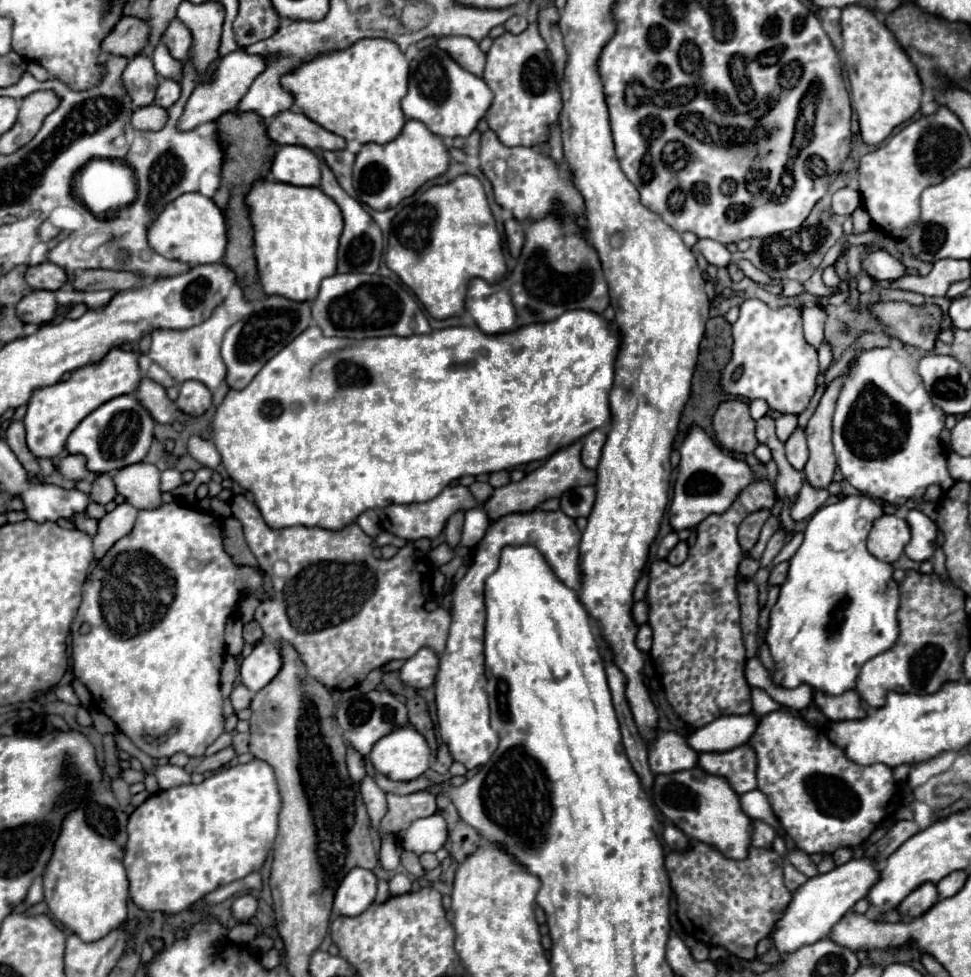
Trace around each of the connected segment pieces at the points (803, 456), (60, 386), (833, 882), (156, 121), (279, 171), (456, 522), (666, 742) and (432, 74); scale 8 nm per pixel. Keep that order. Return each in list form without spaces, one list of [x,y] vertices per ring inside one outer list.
[[[795,429],[795,433],[789,437],[789,441],[785,443],[785,453],[787,453],[787,461],[791,463],[793,469],[801,471],[805,467],[809,451],[807,451],[805,435],[801,429]]]
[[[111,349],[99,363],[73,371],[67,381],[35,389],[27,401],[27,413],[23,417],[29,451],[35,455],[35,459],[55,459],[65,449],[67,437],[83,417],[113,397],[135,393],[139,379],[141,371],[137,363],[137,351]]]
[[[851,859],[849,863],[835,867],[833,871],[825,875],[811,877],[805,885],[801,885],[791,901],[787,903],[783,915],[775,923],[775,929],[771,933],[773,947],[783,953],[795,953],[795,949],[801,949],[803,945],[813,945],[815,941],[825,939],[833,925],[863,897],[867,897],[867,891],[877,883],[879,875],[869,859]]]
[[[147,105],[141,109],[135,109],[133,113],[133,127],[139,131],[155,131],[163,129],[163,121],[167,121],[167,111],[159,105]]]
[[[285,145],[277,151],[271,165],[271,179],[297,187],[319,187],[321,163],[317,153],[307,147]]]
[[[457,511],[457,513],[453,513],[453,515],[449,517],[449,521],[447,521],[445,535],[447,535],[447,543],[449,543],[451,547],[455,547],[455,545],[459,543],[459,539],[461,539],[463,517],[465,517],[465,513],[463,513],[463,511]]]
[[[657,729],[655,741],[647,745],[647,753],[653,773],[675,773],[697,765],[697,753],[687,745],[685,737],[673,731]]]
[[[423,47],[419,55],[411,61],[409,75],[409,91],[401,101],[403,113],[407,119],[417,119],[425,123],[435,135],[443,139],[467,137],[475,131],[477,123],[485,117],[491,107],[491,89],[481,77],[467,73],[461,65],[457,65],[445,51],[439,47]]]

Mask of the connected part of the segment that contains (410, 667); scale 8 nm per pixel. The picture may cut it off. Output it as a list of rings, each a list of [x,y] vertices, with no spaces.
[[[423,647],[411,659],[405,661],[405,665],[399,669],[399,675],[403,683],[415,689],[429,689],[435,683],[437,671],[439,671],[439,655],[433,649]]]

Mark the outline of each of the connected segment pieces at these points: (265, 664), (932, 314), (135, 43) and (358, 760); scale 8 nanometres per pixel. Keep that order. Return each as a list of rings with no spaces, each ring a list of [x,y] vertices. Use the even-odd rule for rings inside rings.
[[[261,641],[255,645],[251,655],[247,655],[241,661],[239,667],[241,683],[247,685],[247,689],[251,689],[253,693],[257,693],[279,673],[279,669],[281,669],[279,647],[269,641]]]
[[[891,301],[875,305],[873,315],[905,345],[913,345],[923,351],[933,349],[941,321],[939,307],[913,307]]]
[[[123,17],[115,29],[105,37],[103,51],[111,55],[125,55],[135,57],[141,55],[143,49],[149,45],[151,25],[145,19],[137,17]]]
[[[347,745],[347,771],[349,771],[349,777],[355,781],[355,783],[361,783],[367,775],[367,769],[365,769],[365,757],[353,749],[351,745]]]

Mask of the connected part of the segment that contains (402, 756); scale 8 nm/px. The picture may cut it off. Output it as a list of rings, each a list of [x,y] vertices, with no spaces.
[[[413,725],[393,729],[387,737],[381,737],[369,753],[373,767],[393,781],[417,779],[429,769],[429,759],[431,749]]]

